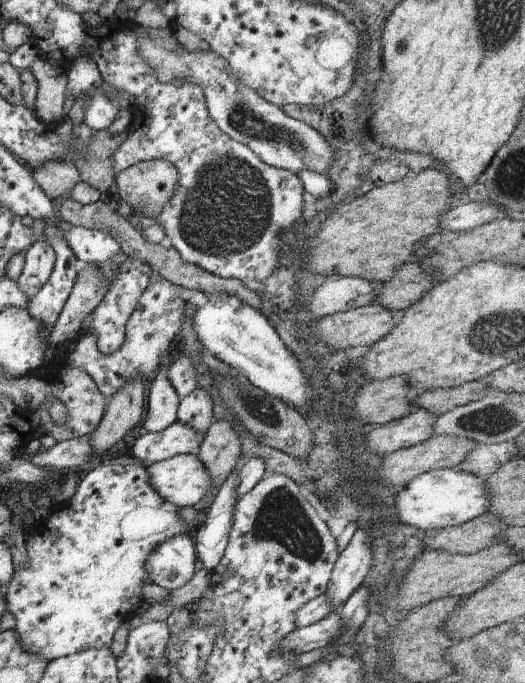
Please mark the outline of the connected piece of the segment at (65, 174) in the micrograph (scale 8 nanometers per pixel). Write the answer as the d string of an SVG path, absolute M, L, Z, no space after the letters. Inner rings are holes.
M66 160L49 161L45 166L31 169L32 178L52 202L69 199L72 188L83 182L74 164Z

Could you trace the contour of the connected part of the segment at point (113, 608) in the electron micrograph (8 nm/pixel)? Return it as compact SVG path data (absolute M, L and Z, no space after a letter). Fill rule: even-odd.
M137 460L137 462L130 462L130 464L99 464L84 476L84 479L78 484L76 494L70 498L68 508L55 509L55 506L50 510L48 519L37 521L29 527L30 534L28 538L23 540L24 554L26 555L26 562L20 568L14 568L14 574L10 583L4 587L3 591L6 595L6 608L12 613L16 620L14 632L18 633L18 638L21 639L22 650L29 651L34 656L46 658L49 662L70 654L81 652L82 650L89 650L90 648L108 648L112 645L112 636L118 630L118 626L128 619L132 606L140 604L140 594L146 580L148 580L148 568L146 567L146 560L150 556L150 552L154 552L154 546L162 545L162 542L170 540L178 534L187 533L188 524L180 518L178 511L180 507L162 498L160 494L153 488L153 484L149 480L149 472L146 470L144 464Z

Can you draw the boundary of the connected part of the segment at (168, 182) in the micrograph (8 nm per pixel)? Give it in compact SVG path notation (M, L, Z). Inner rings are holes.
M155 159L143 161L120 171L115 177L118 190L115 196L118 200L126 202L133 211L138 210L142 216L152 221L158 220L162 208L172 200L178 188L178 170L168 160Z

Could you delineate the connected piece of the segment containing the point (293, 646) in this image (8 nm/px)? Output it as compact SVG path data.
M332 612L321 622L308 627L297 627L294 633L285 638L278 648L283 655L300 655L314 649L325 648L334 642L342 630L342 618L339 612Z

